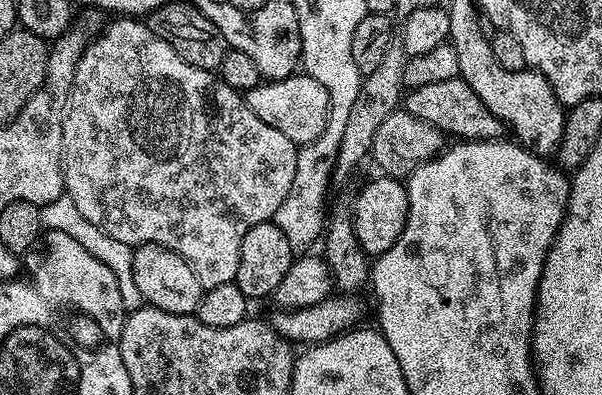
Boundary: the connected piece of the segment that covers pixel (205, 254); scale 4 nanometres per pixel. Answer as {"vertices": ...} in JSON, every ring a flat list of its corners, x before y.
{"vertices":[[136,16,113,17,105,25,103,31,97,34,82,52,82,56,78,60,78,68,74,72,72,94,68,98,68,111,64,114,62,144,64,145,64,189,70,196,70,200,74,200,74,204,82,211,82,216,86,216,86,220,90,220,90,224,102,228,102,232,114,236,114,240,122,240,122,244,127,246,135,248,144,246,148,242,156,242,159,246,165,246,174,252,178,252,178,256,182,256,182,260,186,260,186,264,190,264,190,268,194,268,194,276,198,276,198,280,205,290,218,288,218,284,235,282,236,273,238,272,238,256,242,252,242,236,246,236,246,232,250,232,250,228,254,228,254,224,271,222,275,219,278,204,282,204,282,200,286,200,286,192,290,192,290,184,294,184,294,168,296,167,296,152,298,149,296,143,286,140,286,136,282,136,282,132,278,132,278,128,270,128,270,124,258,120,258,116,254,116,254,112,250,112,250,108,244,103,244,94,241,91,230,88,224,82,224,79,217,76,213,71,203,70,186,60,182,60,182,56,178,56,178,52,174,52,174,48,170,48,170,44,166,44,166,40,154,36,154,32,148,27,147,21]]}

